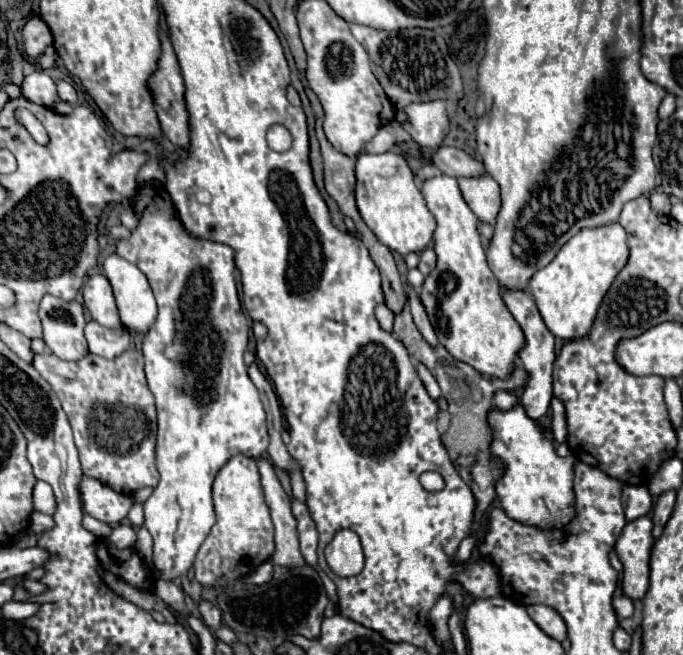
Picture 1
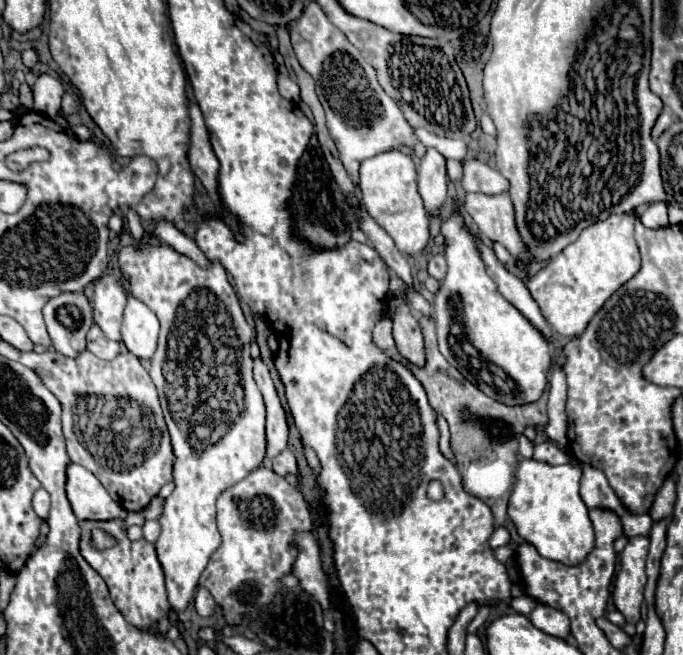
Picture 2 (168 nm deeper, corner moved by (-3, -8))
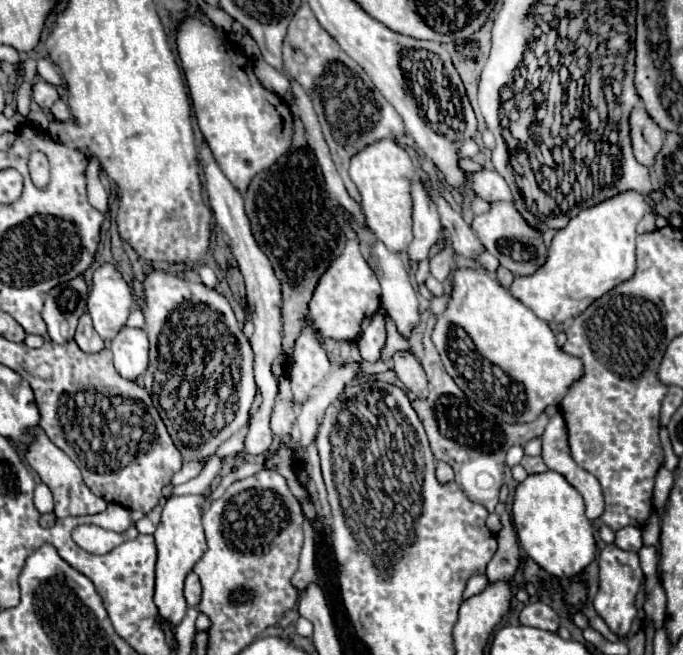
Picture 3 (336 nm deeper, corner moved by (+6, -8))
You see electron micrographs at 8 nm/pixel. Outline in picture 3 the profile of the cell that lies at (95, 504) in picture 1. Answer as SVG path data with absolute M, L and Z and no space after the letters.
M34 426L28 432L32 436L32 442L26 446L24 458L36 470L40 480L52 490L52 494L54 494L54 514L58 518L66 518L66 516L84 516L84 514L104 512L106 510L106 502L102 498L94 496L86 488L84 480L82 480L82 474L78 472L78 466L56 444L50 442L46 432L40 426Z

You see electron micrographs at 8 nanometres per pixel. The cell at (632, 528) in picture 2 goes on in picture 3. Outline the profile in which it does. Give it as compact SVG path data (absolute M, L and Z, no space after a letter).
M626 526L622 530L616 532L616 540L614 544L620 550L628 550L628 552L638 552L642 548L642 534L636 526Z

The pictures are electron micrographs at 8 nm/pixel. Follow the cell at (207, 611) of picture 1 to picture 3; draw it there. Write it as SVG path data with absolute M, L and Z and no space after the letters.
M190 572L186 576L186 584L184 584L184 598L188 602L188 606L196 606L200 602L200 594L202 594L202 586L200 580L194 572Z

